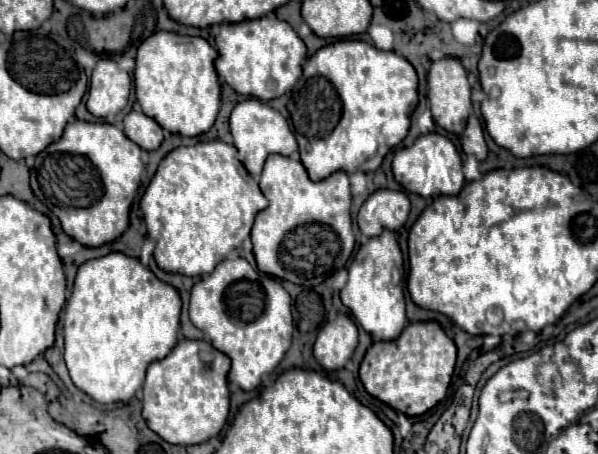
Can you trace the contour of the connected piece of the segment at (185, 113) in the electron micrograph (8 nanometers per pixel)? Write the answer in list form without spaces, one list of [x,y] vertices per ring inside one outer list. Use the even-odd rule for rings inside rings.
[[[168,31],[148,37],[138,47],[134,69],[136,99],[144,115],[156,119],[170,133],[184,137],[206,133],[214,125],[220,107],[220,83],[214,69],[216,57],[216,49],[202,37],[182,37]]]

